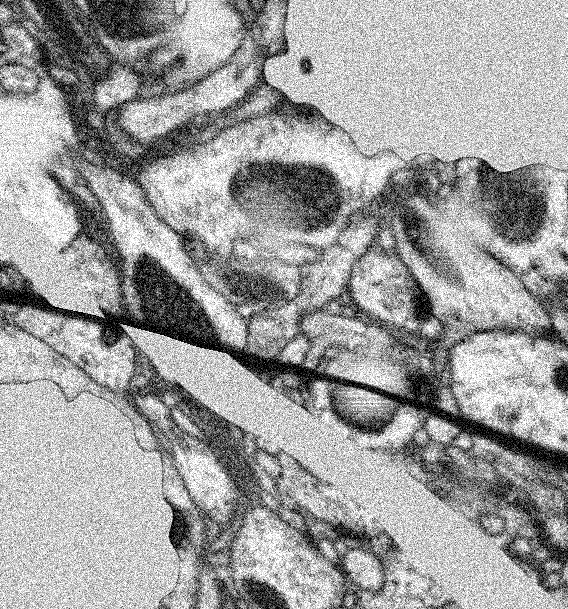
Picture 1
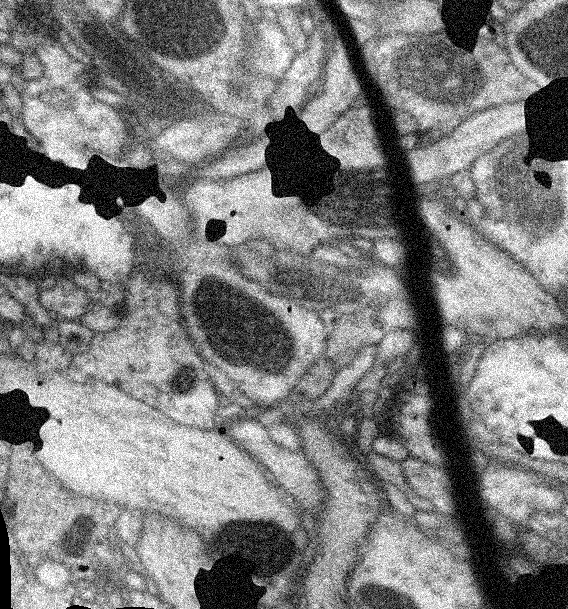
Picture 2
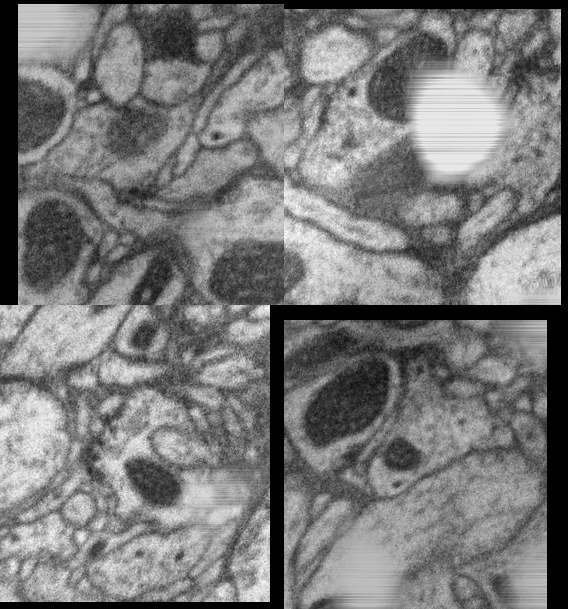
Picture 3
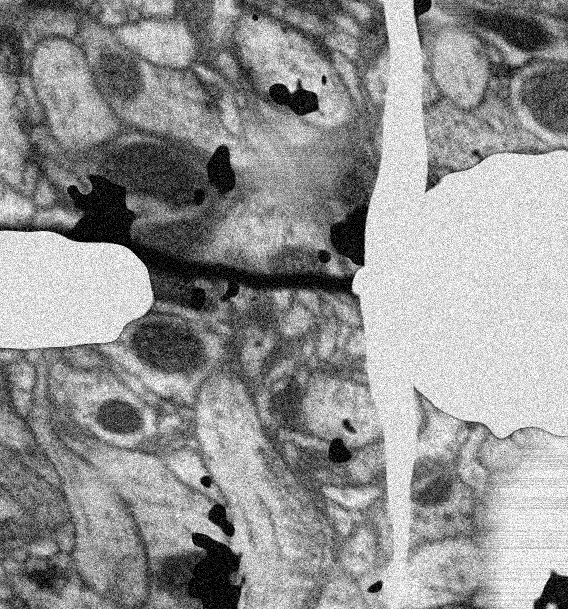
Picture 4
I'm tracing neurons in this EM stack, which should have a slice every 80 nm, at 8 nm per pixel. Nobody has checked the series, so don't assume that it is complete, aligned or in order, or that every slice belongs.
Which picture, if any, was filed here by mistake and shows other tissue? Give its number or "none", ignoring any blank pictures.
none

